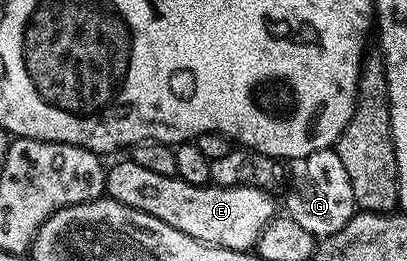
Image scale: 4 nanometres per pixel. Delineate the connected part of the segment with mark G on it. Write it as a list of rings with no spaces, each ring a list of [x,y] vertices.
[[[335,148],[313,152],[305,158],[304,165],[306,179],[287,197],[285,212],[294,222],[299,223],[304,231],[308,231],[316,239],[321,239],[342,230],[354,217],[358,208],[348,171],[345,170]]]

